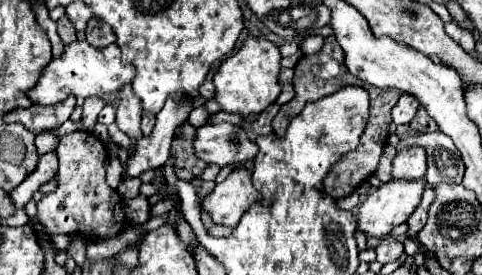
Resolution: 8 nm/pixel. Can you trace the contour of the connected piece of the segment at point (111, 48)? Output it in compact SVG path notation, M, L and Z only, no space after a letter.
M76 41L76 43L64 47L62 57L52 59L48 63L48 67L40 75L38 83L34 85L34 89L28 91L28 97L32 99L32 103L40 103L40 105L60 103L68 95L76 95L76 97L84 97L84 99L92 97L92 95L106 97L106 95L118 93L124 85L132 83L134 75L136 75L136 67L132 63L122 61L122 53L116 43L96 49L88 41Z

